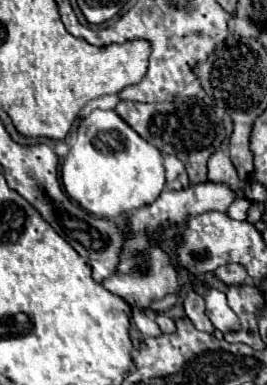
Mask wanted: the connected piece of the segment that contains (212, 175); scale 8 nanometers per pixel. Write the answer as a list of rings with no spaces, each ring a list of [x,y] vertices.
[[[215,151],[211,155],[211,159],[207,161],[207,181],[213,183],[223,183],[227,187],[231,187],[231,191],[235,191],[237,199],[243,199],[243,187],[245,183],[237,177],[237,171],[229,159],[229,155],[225,155],[223,151]]]

